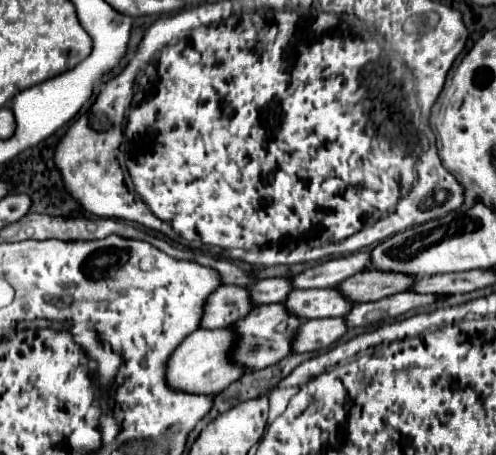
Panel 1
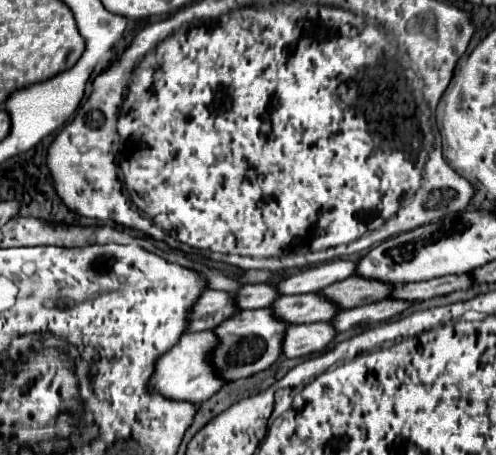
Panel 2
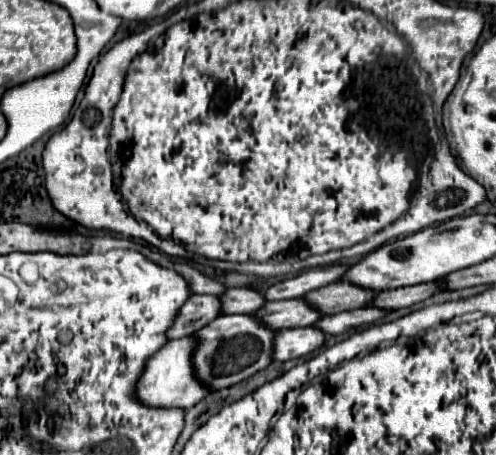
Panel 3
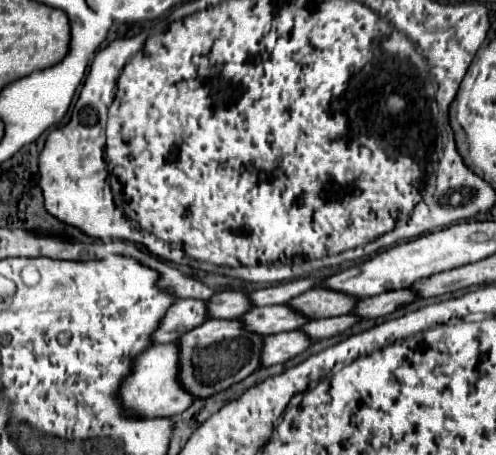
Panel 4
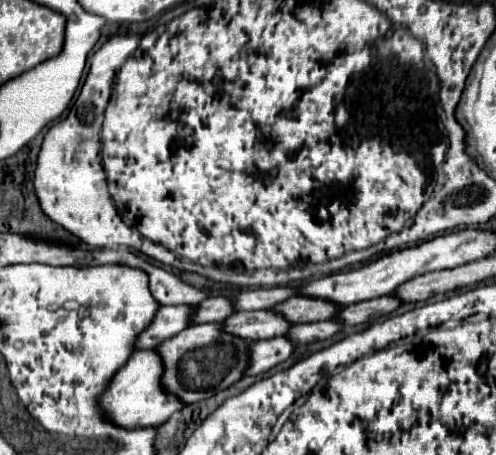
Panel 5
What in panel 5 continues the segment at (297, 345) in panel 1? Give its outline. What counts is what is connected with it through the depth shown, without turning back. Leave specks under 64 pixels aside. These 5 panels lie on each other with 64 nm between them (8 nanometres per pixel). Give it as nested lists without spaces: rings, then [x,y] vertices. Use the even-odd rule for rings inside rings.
[[[286,336],[252,342],[250,344],[250,370],[246,372],[246,376],[268,372],[276,364],[290,358],[292,352],[294,352],[294,344]]]

